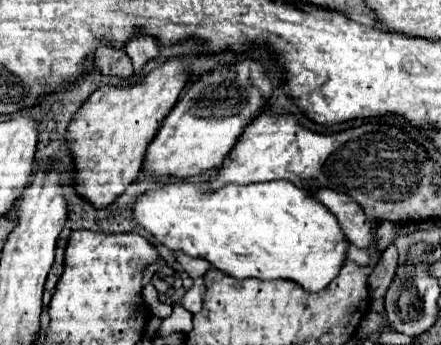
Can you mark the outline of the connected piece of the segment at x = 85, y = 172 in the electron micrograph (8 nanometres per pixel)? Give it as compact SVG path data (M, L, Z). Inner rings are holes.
M182 57L170 59L136 87L104 85L78 109L64 135L74 159L76 195L96 209L104 209L140 175L148 143L154 139L160 123L172 111L186 85L188 75L182 67Z

